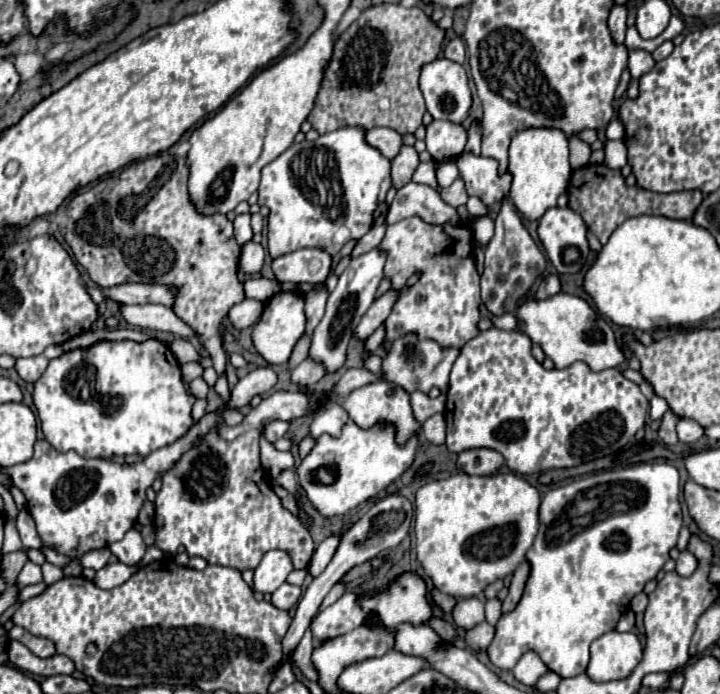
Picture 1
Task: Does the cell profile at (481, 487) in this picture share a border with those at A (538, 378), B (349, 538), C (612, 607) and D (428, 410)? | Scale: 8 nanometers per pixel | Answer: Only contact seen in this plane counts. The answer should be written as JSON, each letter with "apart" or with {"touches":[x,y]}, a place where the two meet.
{"A":{"touches":[516,473]},"B":{"touches":[414,509]},"C":{"touches":[537,529]},"D":"apart"}

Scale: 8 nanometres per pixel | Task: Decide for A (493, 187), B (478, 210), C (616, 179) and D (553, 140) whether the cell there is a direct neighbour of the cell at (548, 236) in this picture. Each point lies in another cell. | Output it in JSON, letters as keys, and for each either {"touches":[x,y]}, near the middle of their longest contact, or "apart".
{"A":"apart","B":"apart","C":{"touches":[579,214]},"D":{"touches":[545,211]}}

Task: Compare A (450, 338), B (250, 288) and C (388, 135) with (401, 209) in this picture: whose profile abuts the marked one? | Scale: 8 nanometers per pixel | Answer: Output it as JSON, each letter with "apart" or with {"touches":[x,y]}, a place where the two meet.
{"A":{"touches":[424,220]},"B":"apart","C":"apart"}

